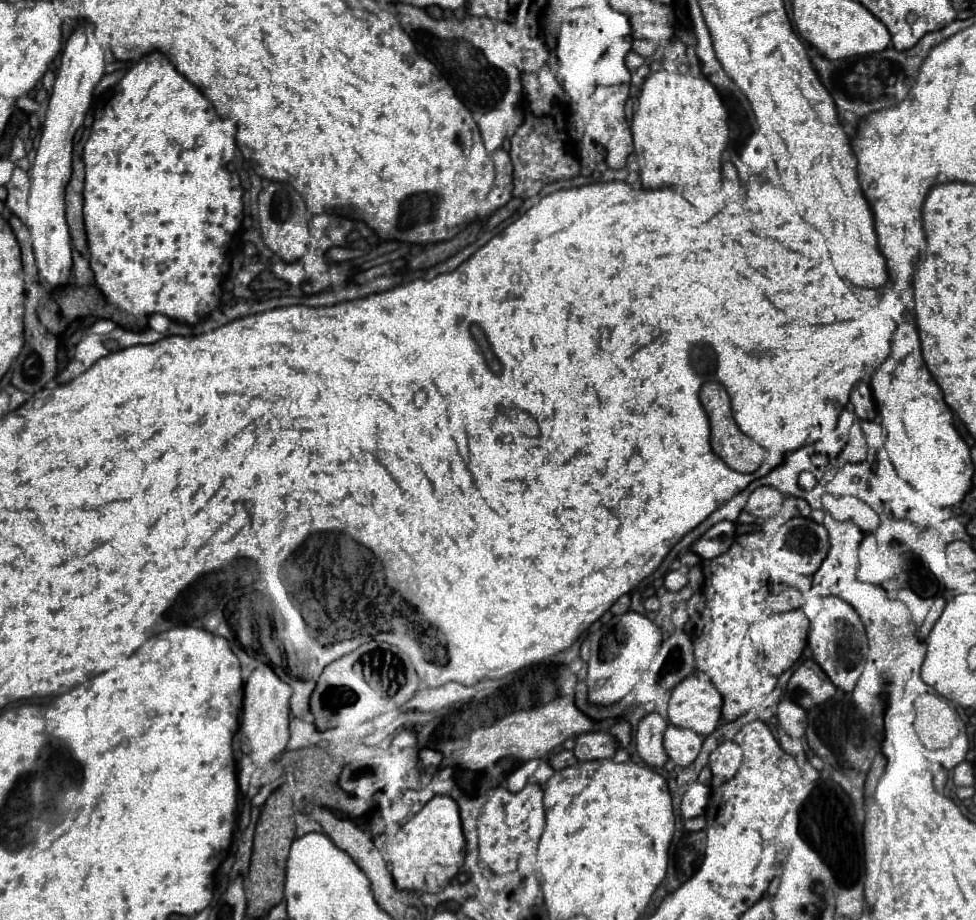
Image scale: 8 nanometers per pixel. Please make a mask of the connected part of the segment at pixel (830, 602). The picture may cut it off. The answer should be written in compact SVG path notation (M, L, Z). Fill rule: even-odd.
M827 597L821 613L811 621L809 649L813 653L813 659L827 673L827 677L833 681L833 685L845 693L851 693L857 685L857 679L863 673L865 651L869 649L865 625L863 625L859 613L843 599Z

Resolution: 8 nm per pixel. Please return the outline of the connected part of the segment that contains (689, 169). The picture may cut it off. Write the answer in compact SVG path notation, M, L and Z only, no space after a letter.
M679 71L649 73L639 93L639 105L631 119L631 133L635 145L635 159L641 167L641 181L645 187L673 187L687 195L705 187L705 193L721 189L721 155L729 142L728 115L717 89L705 77L681 75Z

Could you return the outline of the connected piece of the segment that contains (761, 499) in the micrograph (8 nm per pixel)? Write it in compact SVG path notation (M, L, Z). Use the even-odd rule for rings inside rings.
M763 485L763 487L757 487L751 495L749 495L749 501L745 505L745 511L753 513L755 517L773 517L781 505L783 505L783 499L785 495L769 485Z

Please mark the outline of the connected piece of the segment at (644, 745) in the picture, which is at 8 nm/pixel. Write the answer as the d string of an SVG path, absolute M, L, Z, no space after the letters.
M657 711L645 715L637 727L637 751L641 759L649 765L661 767L667 761L667 753L663 749L663 733L667 729L667 719Z

